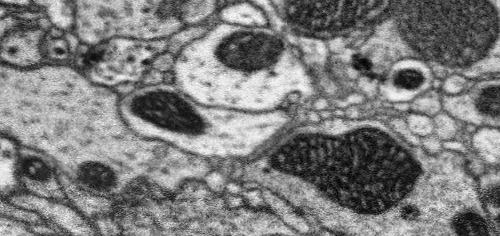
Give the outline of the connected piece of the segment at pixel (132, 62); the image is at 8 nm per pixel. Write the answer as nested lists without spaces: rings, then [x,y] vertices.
[[[115,34],[115,36],[109,36],[100,44],[95,44],[91,47],[88,54],[85,55],[85,66],[83,74],[93,82],[93,84],[99,84],[99,86],[119,86],[119,84],[125,84],[125,82],[141,82],[143,76],[147,74],[151,68],[151,62],[157,54],[167,53],[170,43],[169,36],[161,36],[161,38],[133,38],[132,36],[125,36],[124,34]]]

